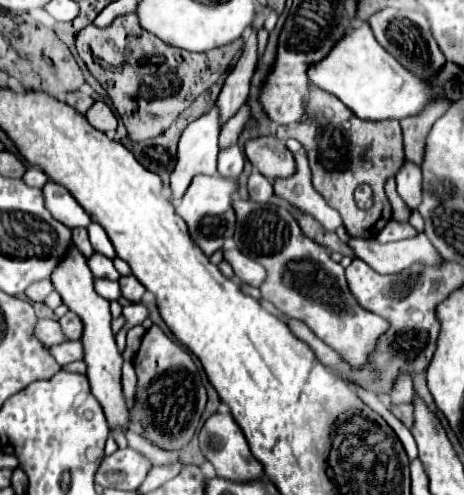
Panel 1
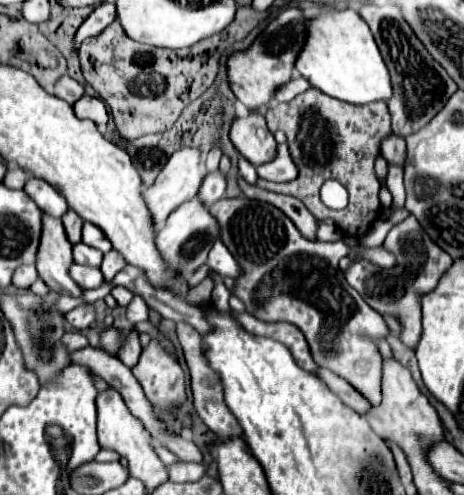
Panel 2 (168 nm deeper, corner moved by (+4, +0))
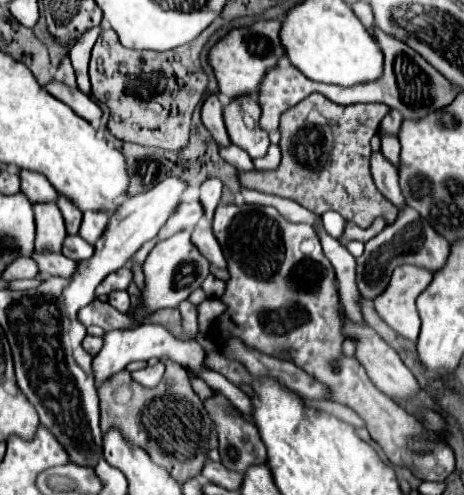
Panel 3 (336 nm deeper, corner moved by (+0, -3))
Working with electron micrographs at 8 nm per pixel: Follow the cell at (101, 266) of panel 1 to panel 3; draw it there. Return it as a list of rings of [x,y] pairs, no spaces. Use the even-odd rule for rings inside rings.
[[[68,235],[62,249],[64,249],[62,253],[64,253],[66,257],[74,259],[76,263],[86,261],[86,259],[90,259],[90,257],[94,255],[94,247],[92,247],[90,243],[86,243],[86,241],[84,241],[82,237],[78,237],[78,235],[74,235],[74,237]]]

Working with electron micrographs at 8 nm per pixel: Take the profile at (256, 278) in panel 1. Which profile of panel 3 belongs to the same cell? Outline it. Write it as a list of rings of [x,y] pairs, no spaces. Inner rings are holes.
[[[202,217],[198,221],[198,225],[192,231],[192,239],[196,243],[196,247],[202,251],[202,255],[206,255],[206,259],[218,267],[218,269],[226,269],[226,259],[222,255],[222,249],[212,233],[212,223],[206,223],[206,217]]]

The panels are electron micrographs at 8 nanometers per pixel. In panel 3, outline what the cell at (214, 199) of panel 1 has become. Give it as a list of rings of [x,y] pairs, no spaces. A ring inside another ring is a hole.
[[[184,229],[178,231],[176,235],[162,239],[156,243],[156,247],[150,251],[142,271],[146,277],[146,289],[144,289],[144,305],[142,309],[132,315],[132,319],[136,323],[140,323],[140,319],[156,309],[164,309],[164,307],[178,307],[178,303],[182,303],[184,299],[188,299],[188,295],[202,285],[202,281],[208,277],[210,273],[210,261],[206,261],[206,257],[198,251],[198,247],[192,243],[190,239],[192,231]]]

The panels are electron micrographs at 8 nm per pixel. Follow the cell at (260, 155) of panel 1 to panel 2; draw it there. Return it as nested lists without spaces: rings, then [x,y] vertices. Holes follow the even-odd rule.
[[[250,112],[246,118],[236,118],[230,126],[230,140],[254,166],[272,160],[276,154],[276,140],[266,126],[264,114],[260,112]]]

